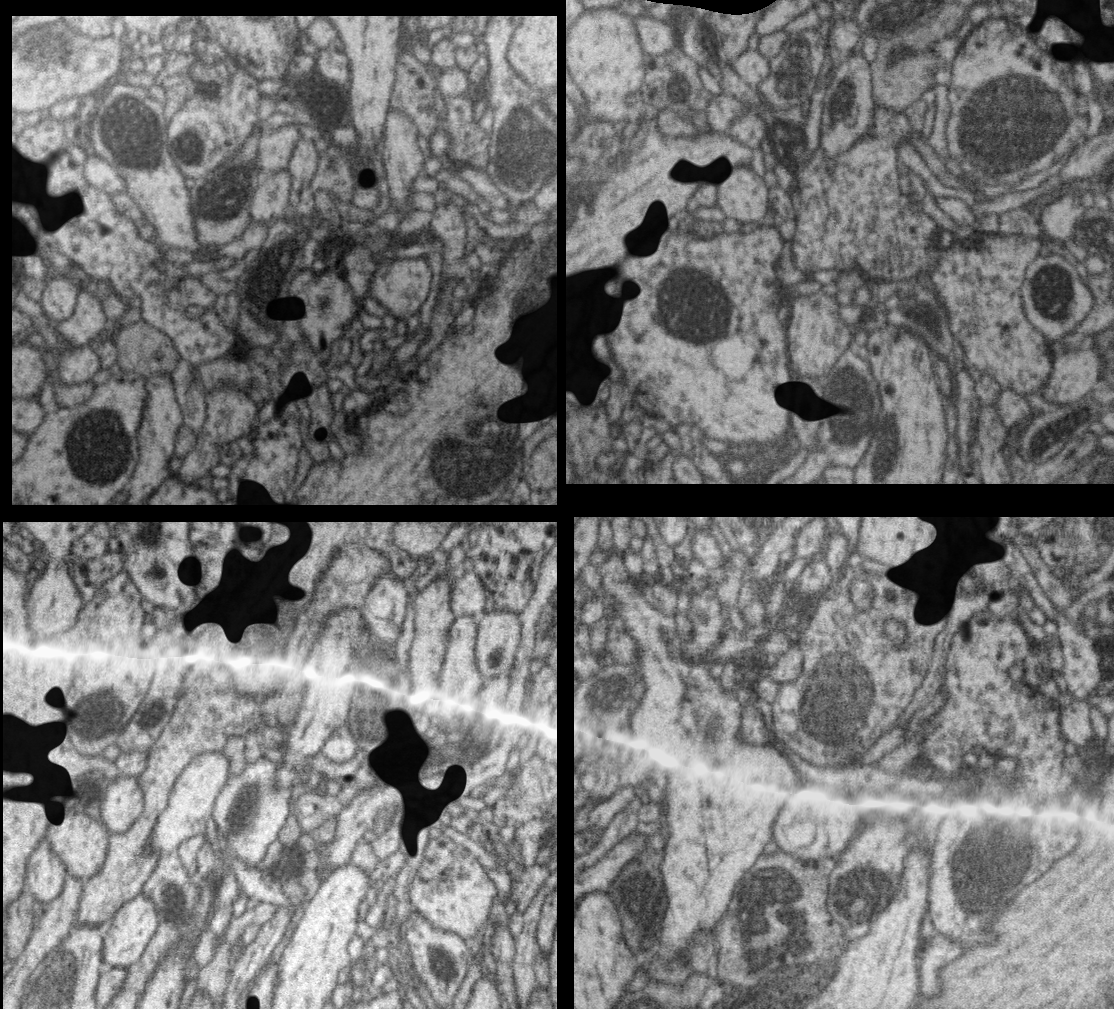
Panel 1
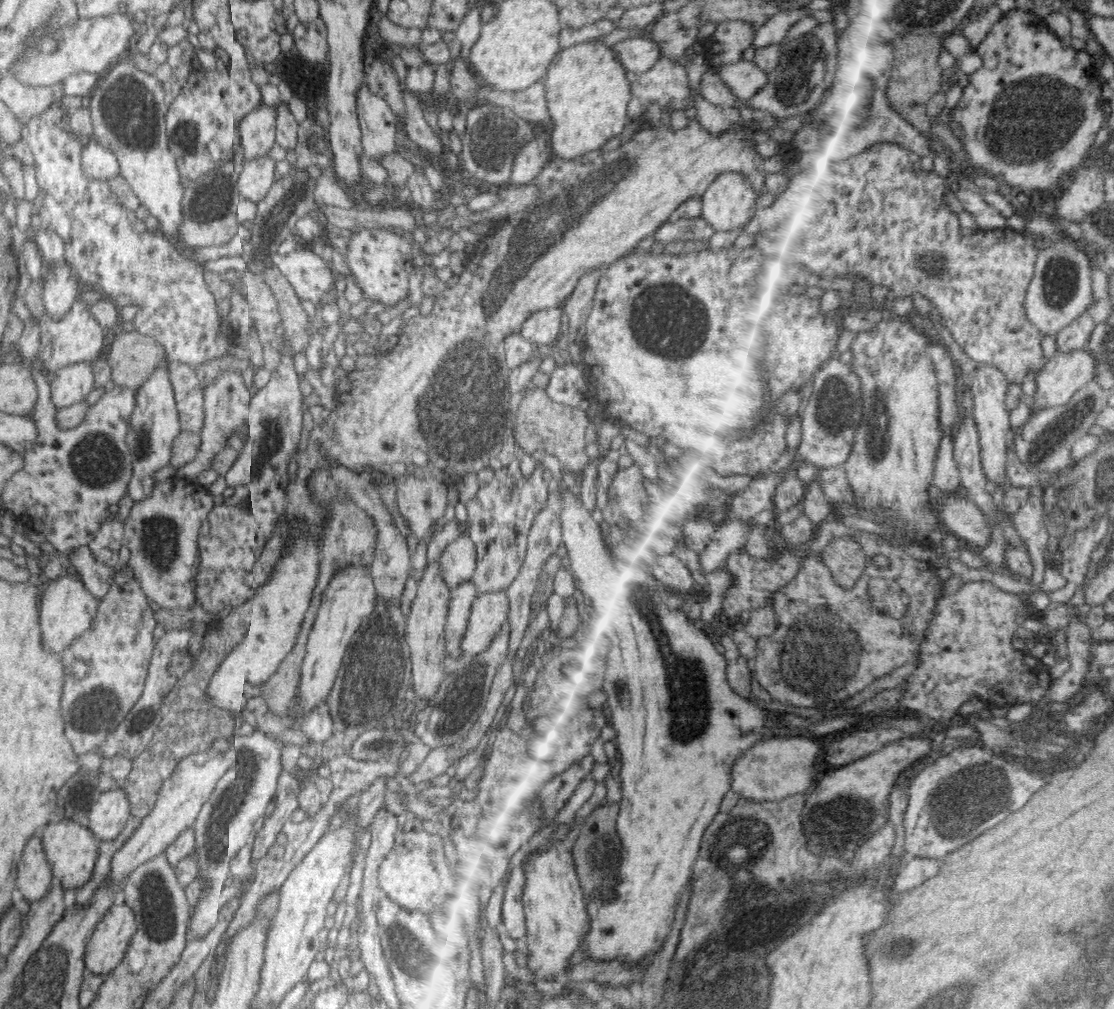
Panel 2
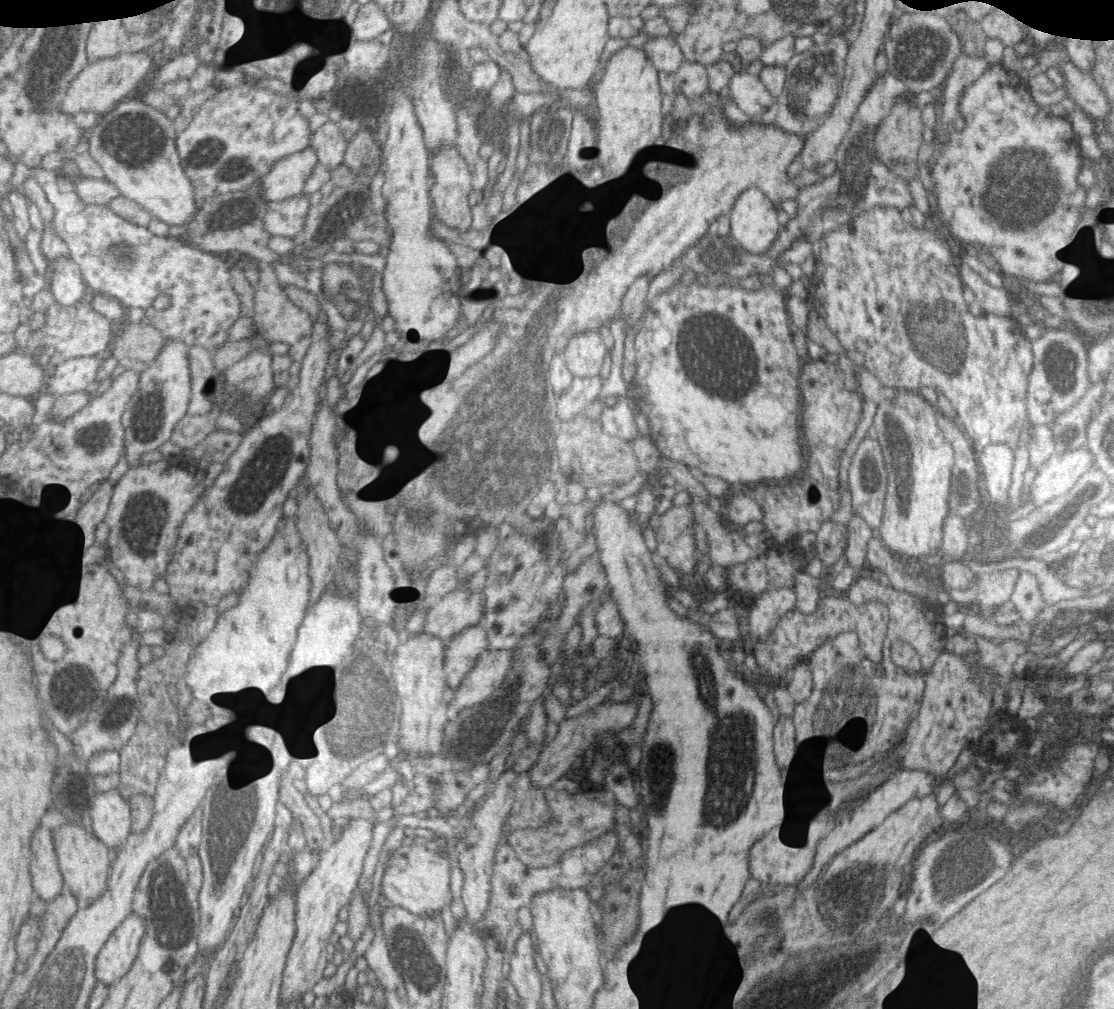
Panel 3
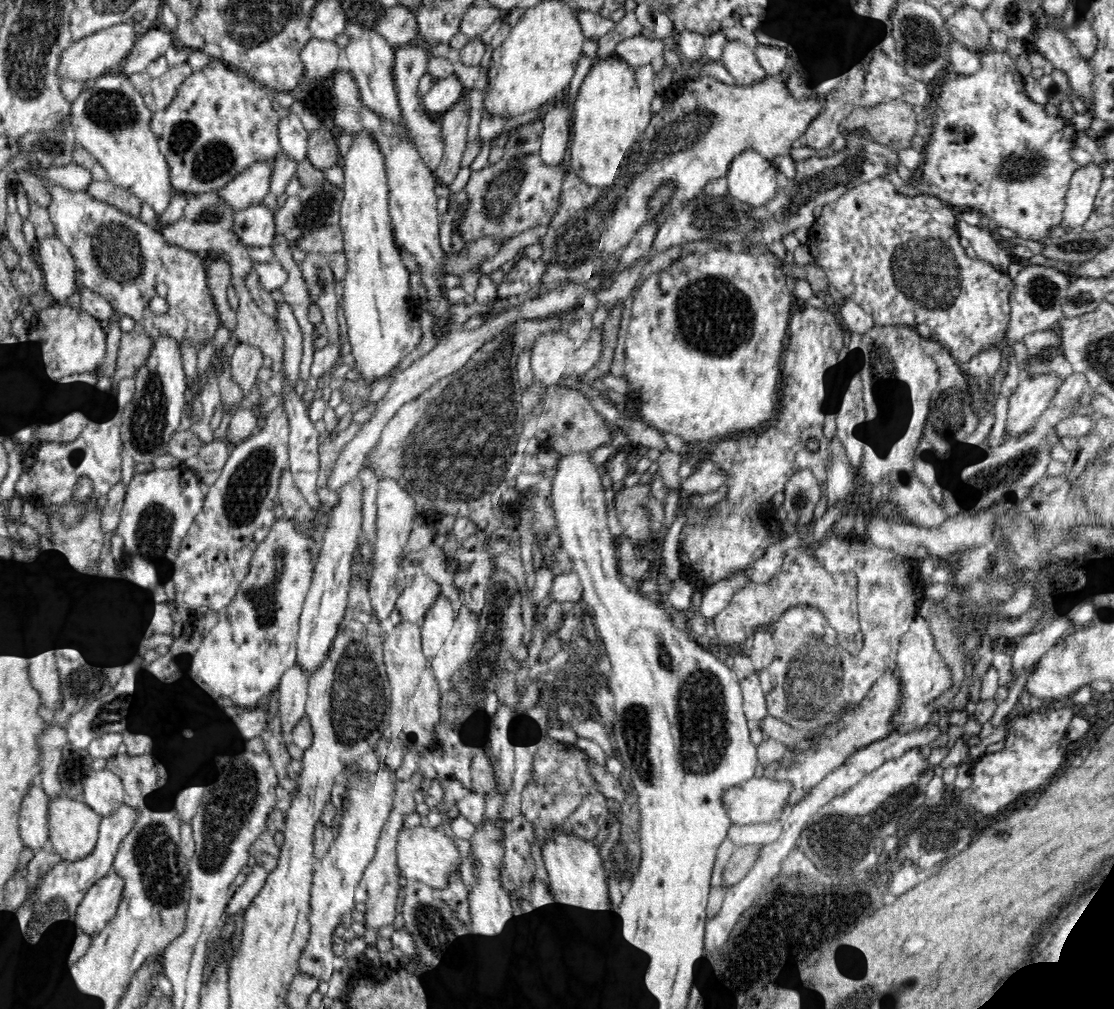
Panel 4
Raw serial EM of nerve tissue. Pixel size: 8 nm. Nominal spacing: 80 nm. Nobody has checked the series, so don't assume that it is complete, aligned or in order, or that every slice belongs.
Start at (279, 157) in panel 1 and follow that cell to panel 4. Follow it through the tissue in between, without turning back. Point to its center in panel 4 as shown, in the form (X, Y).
(250, 187)

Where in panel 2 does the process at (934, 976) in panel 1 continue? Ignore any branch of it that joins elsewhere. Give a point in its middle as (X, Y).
(918, 870)

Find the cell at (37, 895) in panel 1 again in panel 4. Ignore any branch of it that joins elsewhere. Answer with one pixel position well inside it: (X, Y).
(33, 818)

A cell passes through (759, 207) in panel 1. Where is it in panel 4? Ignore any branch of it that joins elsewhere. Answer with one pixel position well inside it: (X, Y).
(753, 180)

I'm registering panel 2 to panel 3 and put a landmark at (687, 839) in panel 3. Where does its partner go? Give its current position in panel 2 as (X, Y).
(654, 760)

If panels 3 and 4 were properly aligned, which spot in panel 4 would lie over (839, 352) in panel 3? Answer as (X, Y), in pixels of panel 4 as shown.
(832, 296)

